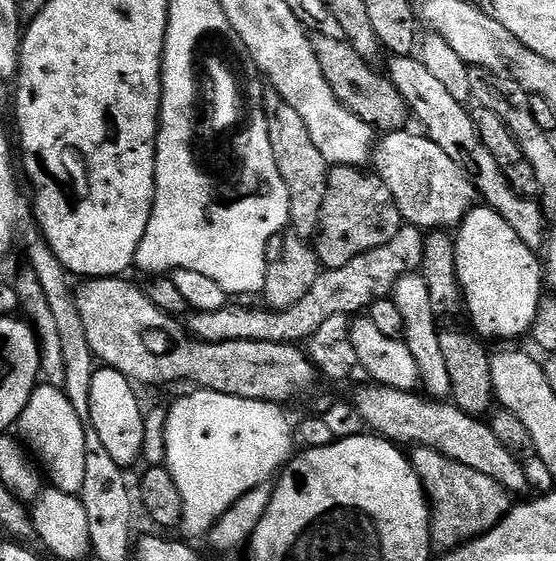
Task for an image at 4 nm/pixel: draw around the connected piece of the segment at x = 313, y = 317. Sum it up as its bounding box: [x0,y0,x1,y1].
[187,225,426,344]

